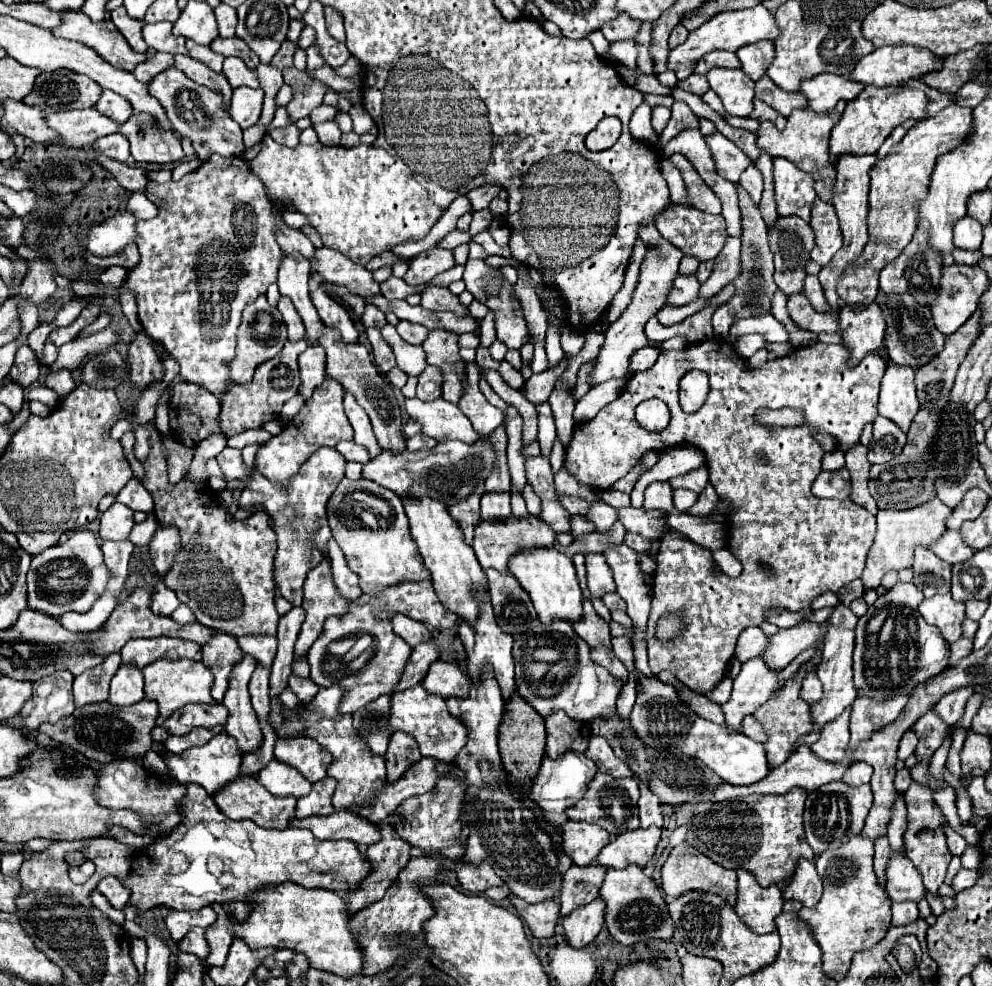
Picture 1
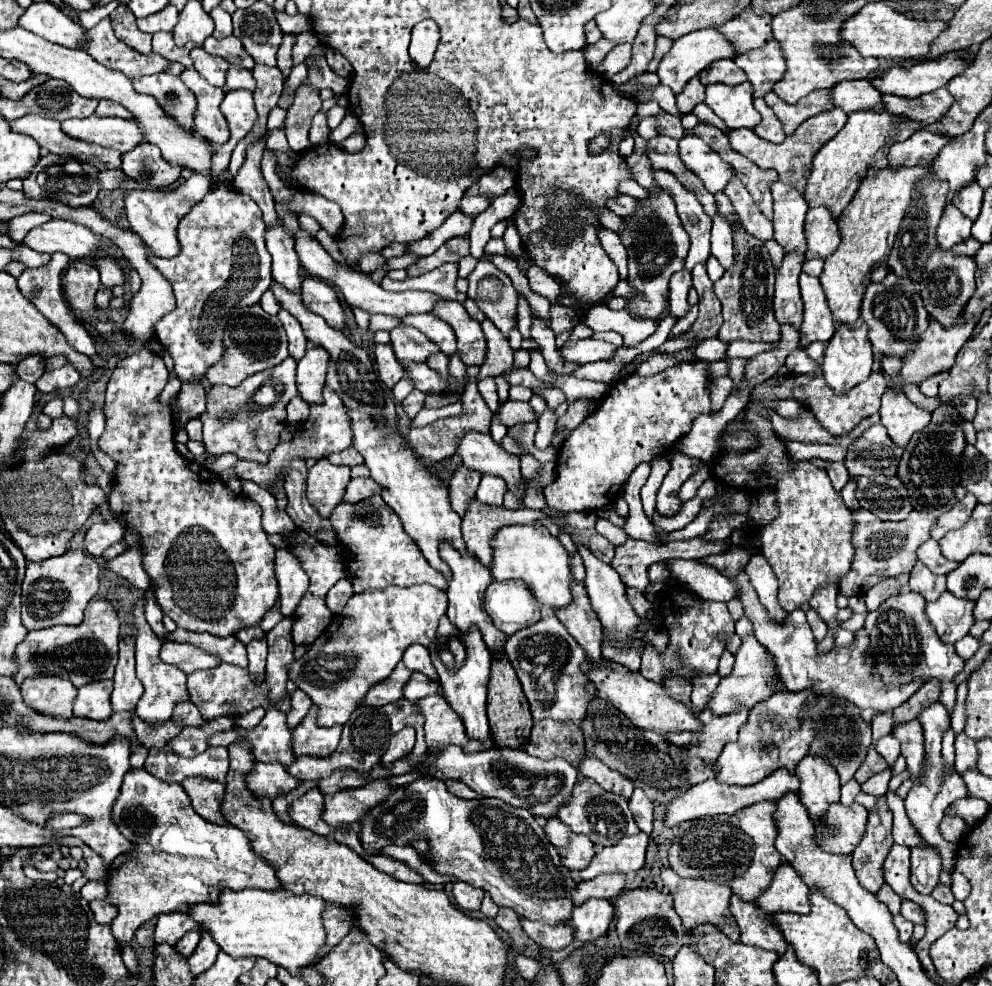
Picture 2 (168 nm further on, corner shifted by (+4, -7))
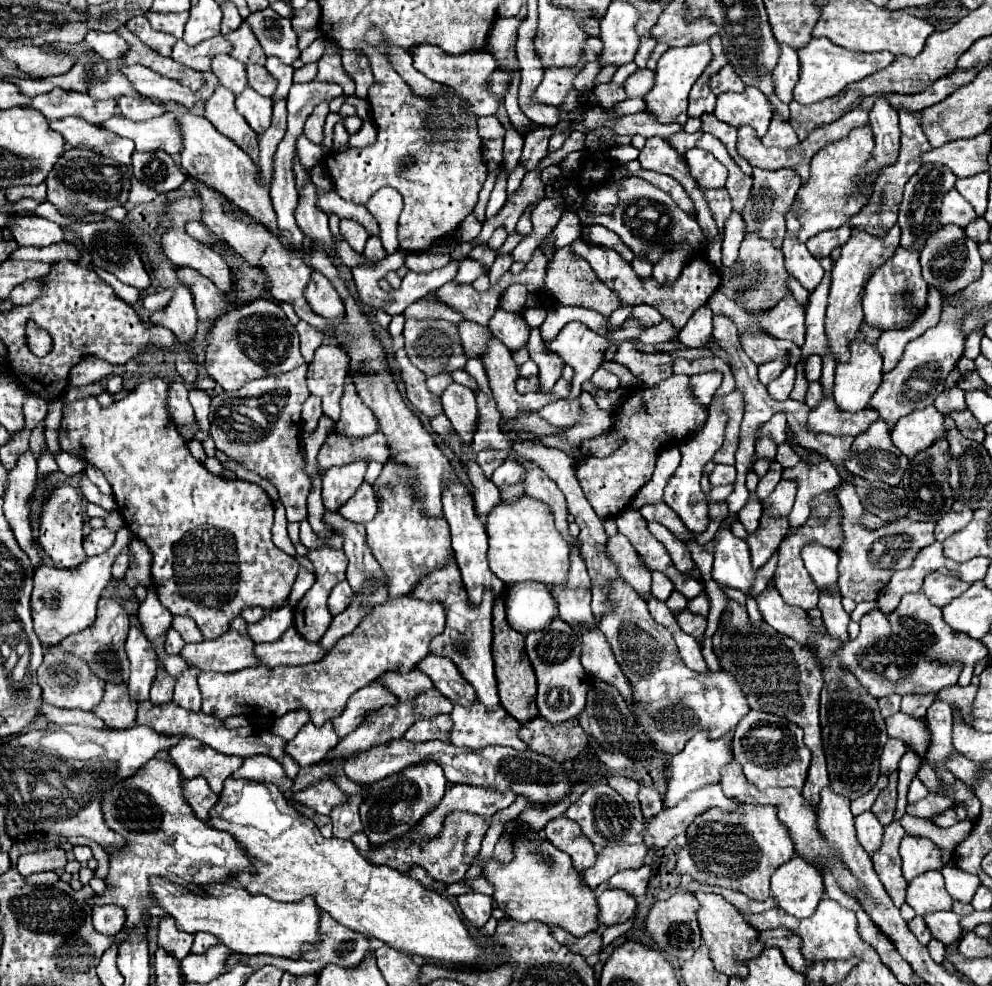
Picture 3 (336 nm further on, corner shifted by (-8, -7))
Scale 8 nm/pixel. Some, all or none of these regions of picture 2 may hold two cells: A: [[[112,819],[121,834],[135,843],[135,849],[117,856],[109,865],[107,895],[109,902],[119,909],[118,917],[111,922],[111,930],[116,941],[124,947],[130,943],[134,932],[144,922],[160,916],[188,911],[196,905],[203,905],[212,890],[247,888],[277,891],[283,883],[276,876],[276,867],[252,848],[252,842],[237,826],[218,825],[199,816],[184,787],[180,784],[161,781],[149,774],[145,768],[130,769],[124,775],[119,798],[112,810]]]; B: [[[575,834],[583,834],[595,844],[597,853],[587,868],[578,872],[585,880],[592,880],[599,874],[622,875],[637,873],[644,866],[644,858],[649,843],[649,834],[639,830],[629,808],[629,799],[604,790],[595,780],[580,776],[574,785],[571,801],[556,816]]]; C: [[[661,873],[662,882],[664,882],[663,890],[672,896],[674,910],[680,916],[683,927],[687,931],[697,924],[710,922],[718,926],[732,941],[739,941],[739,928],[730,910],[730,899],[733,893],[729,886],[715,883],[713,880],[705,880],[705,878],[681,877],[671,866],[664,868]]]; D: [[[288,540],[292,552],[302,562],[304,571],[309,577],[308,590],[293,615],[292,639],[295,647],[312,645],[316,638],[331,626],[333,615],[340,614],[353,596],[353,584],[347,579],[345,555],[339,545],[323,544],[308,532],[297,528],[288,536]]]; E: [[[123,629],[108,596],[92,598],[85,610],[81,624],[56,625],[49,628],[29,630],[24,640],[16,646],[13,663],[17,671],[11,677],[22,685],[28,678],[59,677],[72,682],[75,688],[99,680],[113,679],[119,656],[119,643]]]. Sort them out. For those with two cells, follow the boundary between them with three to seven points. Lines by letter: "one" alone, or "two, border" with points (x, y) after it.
A: one
B: two, border (641, 831), (624, 836), (615, 843), (598, 849)
C: one
D: two, border (346, 578), (342, 577), (325, 596), (325, 603), (332, 615)
E: one

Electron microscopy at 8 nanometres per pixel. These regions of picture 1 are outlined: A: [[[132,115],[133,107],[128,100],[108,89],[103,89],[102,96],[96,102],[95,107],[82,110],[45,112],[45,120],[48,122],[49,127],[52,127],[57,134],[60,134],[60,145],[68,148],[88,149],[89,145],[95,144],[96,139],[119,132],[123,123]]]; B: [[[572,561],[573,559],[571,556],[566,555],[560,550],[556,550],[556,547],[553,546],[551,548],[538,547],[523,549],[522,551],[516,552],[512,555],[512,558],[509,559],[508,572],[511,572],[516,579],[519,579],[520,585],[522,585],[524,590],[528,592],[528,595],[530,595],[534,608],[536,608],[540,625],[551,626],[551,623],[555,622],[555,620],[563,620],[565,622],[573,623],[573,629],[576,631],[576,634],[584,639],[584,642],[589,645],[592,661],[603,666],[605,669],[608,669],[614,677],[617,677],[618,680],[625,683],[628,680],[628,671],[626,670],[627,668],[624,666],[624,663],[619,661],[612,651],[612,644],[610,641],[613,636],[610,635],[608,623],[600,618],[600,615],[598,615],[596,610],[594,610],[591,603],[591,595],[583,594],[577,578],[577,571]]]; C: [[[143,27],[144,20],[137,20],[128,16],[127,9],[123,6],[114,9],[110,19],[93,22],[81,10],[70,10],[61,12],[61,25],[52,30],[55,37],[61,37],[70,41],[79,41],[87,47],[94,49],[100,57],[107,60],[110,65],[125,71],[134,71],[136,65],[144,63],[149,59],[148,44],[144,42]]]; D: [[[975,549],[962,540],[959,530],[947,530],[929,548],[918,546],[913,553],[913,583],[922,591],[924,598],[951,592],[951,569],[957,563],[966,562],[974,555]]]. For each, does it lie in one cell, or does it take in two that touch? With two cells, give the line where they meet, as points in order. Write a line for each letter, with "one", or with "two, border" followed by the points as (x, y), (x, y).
A: two, border (94, 107), (112, 118), (120, 126)
B: two, border (584, 595), (581, 600), (581, 616), (573, 624)
C: two, border (111, 19), (119, 33), (134, 50), (146, 52)
D: two, border (928, 549), (940, 558), (951, 566)

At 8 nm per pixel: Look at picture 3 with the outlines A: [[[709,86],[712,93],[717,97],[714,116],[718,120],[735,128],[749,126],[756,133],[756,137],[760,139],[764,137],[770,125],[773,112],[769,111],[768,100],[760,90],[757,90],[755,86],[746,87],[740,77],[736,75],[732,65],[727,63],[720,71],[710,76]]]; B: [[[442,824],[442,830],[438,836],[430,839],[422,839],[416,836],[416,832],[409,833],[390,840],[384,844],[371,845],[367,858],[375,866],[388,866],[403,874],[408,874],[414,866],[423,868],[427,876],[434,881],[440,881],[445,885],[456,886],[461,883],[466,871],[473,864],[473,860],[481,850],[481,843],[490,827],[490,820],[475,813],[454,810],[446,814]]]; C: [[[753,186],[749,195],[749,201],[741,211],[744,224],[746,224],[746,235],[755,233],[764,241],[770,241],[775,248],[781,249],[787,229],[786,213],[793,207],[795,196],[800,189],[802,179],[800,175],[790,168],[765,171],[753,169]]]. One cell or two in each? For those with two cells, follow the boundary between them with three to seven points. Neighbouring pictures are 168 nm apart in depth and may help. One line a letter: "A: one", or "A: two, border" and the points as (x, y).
A: two, border (747, 87), (738, 92), (727, 91), (717, 97)
B: one
C: one

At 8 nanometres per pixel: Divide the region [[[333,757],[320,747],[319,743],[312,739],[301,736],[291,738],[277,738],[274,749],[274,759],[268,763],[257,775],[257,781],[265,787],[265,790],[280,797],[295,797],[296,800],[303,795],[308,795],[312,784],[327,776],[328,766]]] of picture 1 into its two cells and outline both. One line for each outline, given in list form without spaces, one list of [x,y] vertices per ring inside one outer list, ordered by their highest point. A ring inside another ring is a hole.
[[[304,734],[291,738],[278,737],[274,758],[296,768],[313,784],[327,776],[328,766],[333,760],[332,755],[320,747],[316,740]]]
[[[273,759],[257,775],[257,781],[265,790],[280,797],[295,797],[296,800],[308,795],[312,784],[296,768]]]

